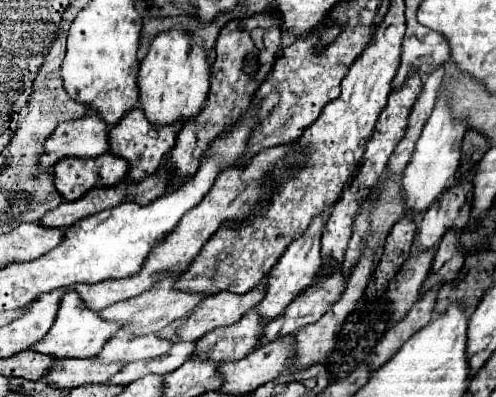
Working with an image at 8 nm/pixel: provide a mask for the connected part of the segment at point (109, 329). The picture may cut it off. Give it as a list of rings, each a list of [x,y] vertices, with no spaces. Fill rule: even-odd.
[[[66,292],[60,302],[60,310],[54,320],[54,326],[40,342],[32,346],[32,350],[54,358],[94,358],[104,346],[104,342],[118,330],[120,326],[116,326],[114,322],[104,322],[96,312],[88,310],[84,302],[80,302],[76,292]]]

